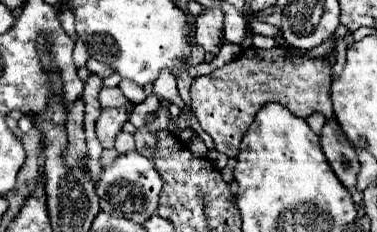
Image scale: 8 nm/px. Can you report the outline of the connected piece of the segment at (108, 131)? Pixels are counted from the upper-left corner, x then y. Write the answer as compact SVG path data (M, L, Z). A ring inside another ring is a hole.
M127 103L127 107L123 109L101 109L101 117L95 125L95 133L105 149L113 149L115 135L121 131L121 125L129 119L133 107L135 103Z

